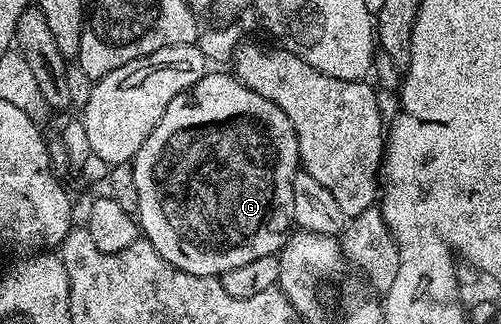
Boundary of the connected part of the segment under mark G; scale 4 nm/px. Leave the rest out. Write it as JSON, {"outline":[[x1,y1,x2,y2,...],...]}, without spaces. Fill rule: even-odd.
{"outline":[[206,73,205,77,199,79,184,94,175,96,175,100,171,100,171,104,167,104,167,112,163,112,163,116,151,132,151,136,147,136,147,140,139,148,137,155,131,159,139,192,139,208,136,217,139,219,140,233,143,235,144,241,150,242,155,248,155,252,159,252,159,256,163,256,163,260,175,264,175,268,179,268,183,272,191,272,195,276,207,276,208,278,220,276,231,268,239,268,242,264,248,264,250,260,259,260,259,256,277,254,295,226,293,181,299,172,300,160,297,133,291,120,287,120,287,116,280,108,271,104,271,100,259,96,259,92,244,86,232,73]]}

